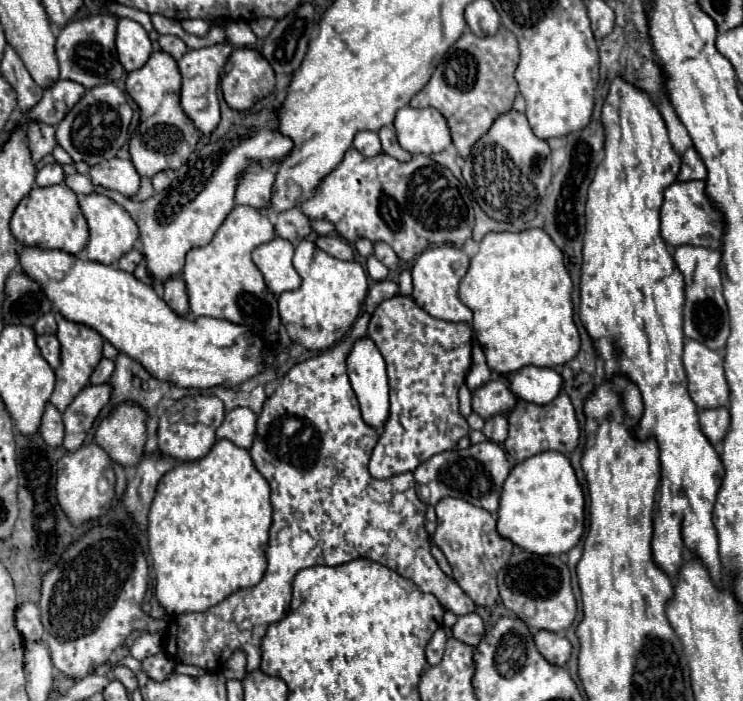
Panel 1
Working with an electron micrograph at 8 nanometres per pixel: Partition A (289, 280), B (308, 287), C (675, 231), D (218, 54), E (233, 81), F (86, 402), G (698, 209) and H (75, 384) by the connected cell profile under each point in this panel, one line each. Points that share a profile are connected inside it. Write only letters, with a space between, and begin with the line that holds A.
A
B
C G
D
E
F
H

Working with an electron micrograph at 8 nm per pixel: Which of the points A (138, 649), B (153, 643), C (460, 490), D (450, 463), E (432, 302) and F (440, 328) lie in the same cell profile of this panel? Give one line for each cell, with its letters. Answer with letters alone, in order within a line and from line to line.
A B
C D
E
F

